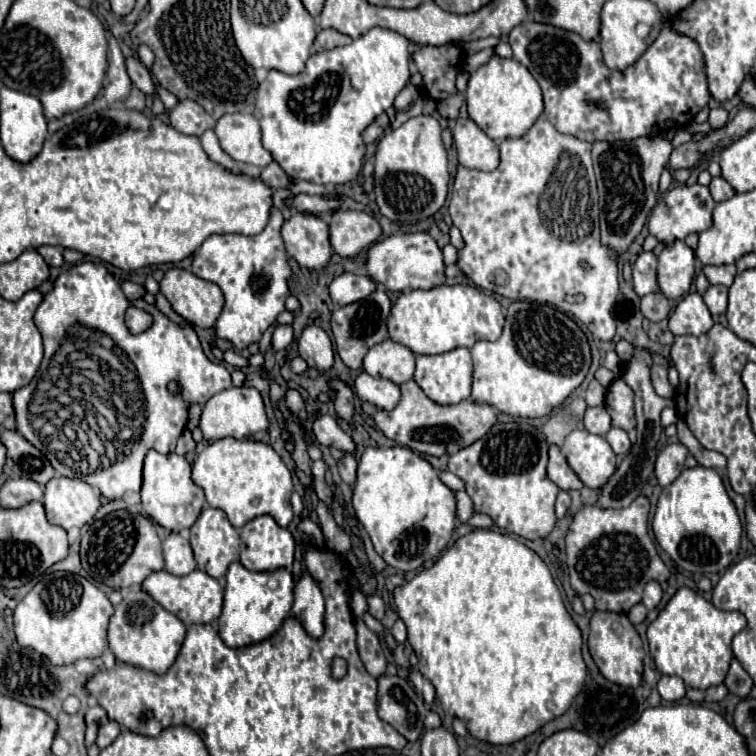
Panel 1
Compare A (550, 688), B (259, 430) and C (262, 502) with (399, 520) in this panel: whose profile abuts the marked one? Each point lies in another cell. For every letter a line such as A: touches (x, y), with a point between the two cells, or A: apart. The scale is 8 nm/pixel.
A: touches (442, 551)
B: apart
C: apart

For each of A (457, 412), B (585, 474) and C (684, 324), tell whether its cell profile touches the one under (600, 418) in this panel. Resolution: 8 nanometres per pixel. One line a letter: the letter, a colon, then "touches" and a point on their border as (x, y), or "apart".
A: apart
B: touches (593, 432)
C: apart

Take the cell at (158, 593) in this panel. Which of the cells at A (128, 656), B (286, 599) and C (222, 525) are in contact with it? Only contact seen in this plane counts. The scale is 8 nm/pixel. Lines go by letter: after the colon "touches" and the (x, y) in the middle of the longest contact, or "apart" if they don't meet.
A: touches (163, 606)
B: touches (222, 592)
C: touches (208, 574)

